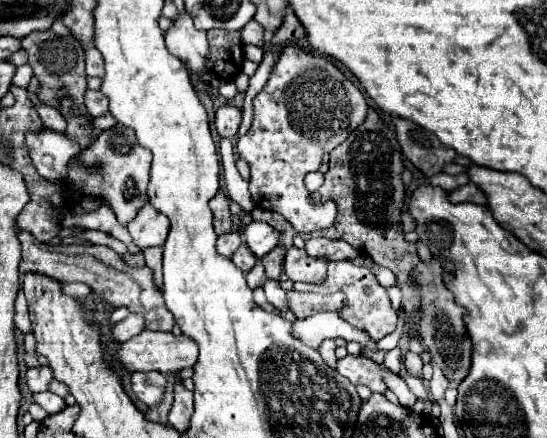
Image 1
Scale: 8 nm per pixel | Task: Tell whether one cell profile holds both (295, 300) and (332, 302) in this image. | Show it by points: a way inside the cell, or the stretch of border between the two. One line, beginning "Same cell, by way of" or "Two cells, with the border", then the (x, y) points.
Same cell, by way of (314, 300)

